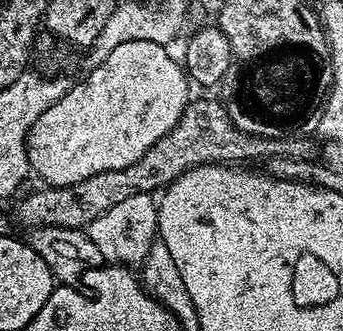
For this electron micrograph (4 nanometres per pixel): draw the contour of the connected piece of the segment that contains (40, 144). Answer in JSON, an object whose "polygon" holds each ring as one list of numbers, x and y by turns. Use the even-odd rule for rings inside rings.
{"polygon":[[124,41,124,45,116,45,100,65,90,67,86,79,80,80,75,87,74,84,67,86,64,97,40,115,26,139,31,172,35,176,38,174,43,184,63,187,76,185,76,181,84,181,84,177,96,177,96,173,124,169,124,165,132,165,132,161,140,161,160,137,178,124,191,98,191,84,183,64,179,60,177,63,166,51,169,50,161,43]]}

